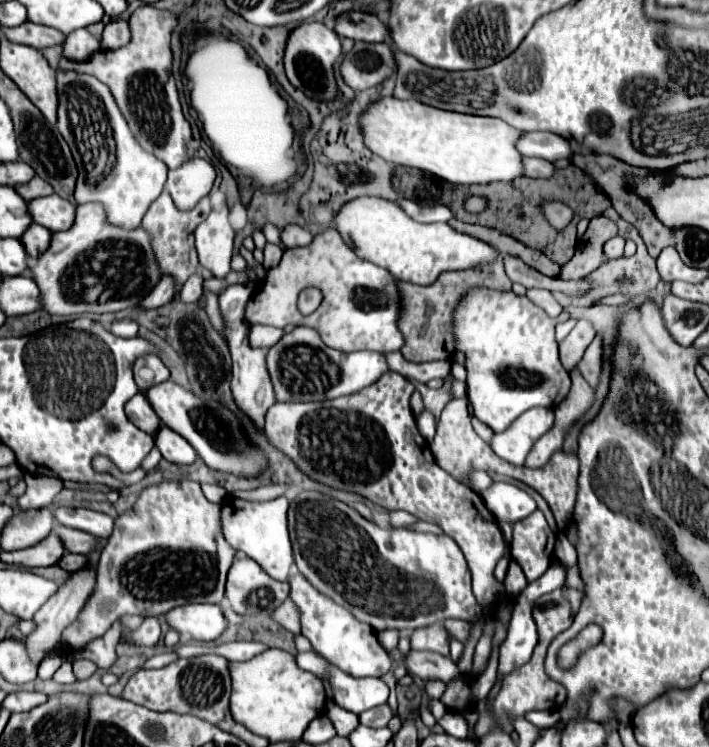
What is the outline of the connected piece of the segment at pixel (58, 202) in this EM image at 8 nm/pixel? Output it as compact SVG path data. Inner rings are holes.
M58 195L32 199L28 207L30 207L30 217L34 219L34 223L50 231L66 231L74 223L76 207L72 203L66 203L66 199Z

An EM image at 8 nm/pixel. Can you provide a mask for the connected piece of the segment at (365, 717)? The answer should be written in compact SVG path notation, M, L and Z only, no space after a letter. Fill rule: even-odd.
M378 705L374 709L362 711L362 715L358 715L358 717L360 717L360 723L366 727L386 727L392 713L390 713L388 705Z

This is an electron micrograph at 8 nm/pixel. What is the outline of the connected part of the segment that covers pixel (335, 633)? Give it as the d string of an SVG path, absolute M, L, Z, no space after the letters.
M300 573L290 577L290 599L300 607L302 613L302 635L314 645L316 653L320 653L326 661L334 663L338 669L354 675L354 677L382 677L392 667L390 655L380 647L376 639L376 631L360 623L346 611L338 607L330 597L318 593Z

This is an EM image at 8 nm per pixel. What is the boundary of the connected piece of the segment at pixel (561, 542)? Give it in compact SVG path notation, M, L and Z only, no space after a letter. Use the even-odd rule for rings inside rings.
M558 533L554 555L556 555L556 559L558 559L558 561L562 559L562 563L566 563L566 567L568 567L568 569L576 565L576 551L574 551L572 543L566 539L566 535L564 535L564 533Z

